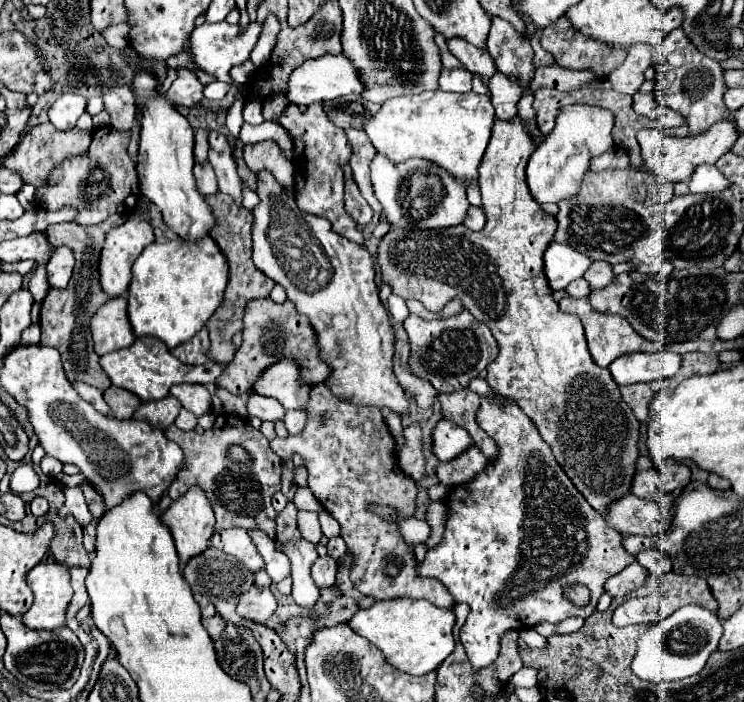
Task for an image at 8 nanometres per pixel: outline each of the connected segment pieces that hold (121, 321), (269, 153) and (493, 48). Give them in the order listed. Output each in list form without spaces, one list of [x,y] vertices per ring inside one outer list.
[[[113,297],[109,299],[91,319],[91,331],[95,339],[95,351],[99,355],[123,349],[135,341],[131,323],[127,319],[127,299]]]
[[[261,141],[255,145],[245,145],[243,159],[251,167],[253,173],[257,173],[259,169],[269,169],[281,185],[289,189],[293,187],[293,165],[275,141]]]
[[[493,15],[491,21],[493,21],[493,27],[487,39],[487,49],[495,59],[497,69],[507,75],[519,77],[525,89],[529,89],[529,83],[535,73],[535,67],[531,63],[533,49],[529,45],[529,39],[525,35],[519,35],[511,27],[511,23],[503,21],[501,17]]]

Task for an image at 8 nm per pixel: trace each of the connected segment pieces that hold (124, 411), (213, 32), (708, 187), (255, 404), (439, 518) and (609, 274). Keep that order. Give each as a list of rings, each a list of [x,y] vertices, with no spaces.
[[[111,385],[103,393],[103,397],[109,403],[113,417],[117,417],[117,419],[131,419],[135,409],[141,405],[139,397],[135,397],[131,391],[125,391],[125,389],[115,387],[115,385]]]
[[[227,21],[223,23],[213,23],[213,25],[201,25],[193,31],[193,43],[189,53],[193,53],[195,63],[199,69],[203,69],[205,73],[215,75],[219,81],[229,83],[229,69],[233,65],[241,65],[243,61],[249,59],[249,53],[253,51],[253,47],[259,41],[259,35],[263,31],[263,25],[257,21],[251,21],[245,31],[241,31],[241,25],[231,25]]]
[[[699,165],[689,179],[691,193],[713,193],[721,191],[723,187],[727,187],[727,181],[715,165]]]
[[[251,395],[247,409],[249,409],[251,417],[259,417],[261,421],[275,423],[285,417],[285,407],[281,407],[279,401],[271,399],[271,397],[263,397],[263,395]]]
[[[435,501],[435,503],[429,505],[427,521],[429,521],[429,525],[431,525],[431,535],[429,535],[429,539],[427,539],[427,549],[435,547],[435,545],[441,541],[441,537],[443,537],[443,533],[445,533],[447,513],[449,513],[449,509],[447,509],[447,503],[445,503],[445,501]]]
[[[593,261],[593,265],[587,269],[587,273],[583,275],[591,289],[601,289],[601,287],[607,287],[609,283],[615,281],[615,273],[613,273],[613,265],[607,263],[607,261]]]

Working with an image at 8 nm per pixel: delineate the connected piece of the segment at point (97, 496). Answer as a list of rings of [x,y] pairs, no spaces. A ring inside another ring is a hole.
[[[85,481],[83,485],[83,493],[85,493],[85,499],[87,499],[87,505],[89,505],[89,511],[93,513],[93,517],[95,517],[95,521],[99,521],[99,517],[103,515],[103,511],[105,511],[105,503],[103,503],[103,495],[89,483],[89,481]]]

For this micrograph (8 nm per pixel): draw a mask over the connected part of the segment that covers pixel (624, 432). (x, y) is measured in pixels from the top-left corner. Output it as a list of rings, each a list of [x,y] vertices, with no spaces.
[[[519,115],[509,121],[495,117],[493,135],[479,165],[479,187],[483,195],[483,211],[487,215],[483,231],[471,233],[465,225],[447,227],[443,231],[399,231],[393,227],[379,243],[377,259],[383,271],[381,279],[393,285],[395,295],[417,299],[429,311],[439,311],[447,301],[459,297],[465,309],[491,329],[499,343],[499,355],[487,365],[487,383],[495,391],[517,399],[541,437],[551,445],[555,459],[573,485],[595,511],[607,515],[611,503],[631,493],[633,475],[637,471],[635,463],[639,459],[639,421],[631,407],[623,403],[609,369],[601,369],[593,363],[587,351],[581,319],[563,313],[553,299],[553,289],[543,271],[543,253],[557,231],[557,219],[541,209],[525,183],[525,167],[533,151],[533,137]]]

